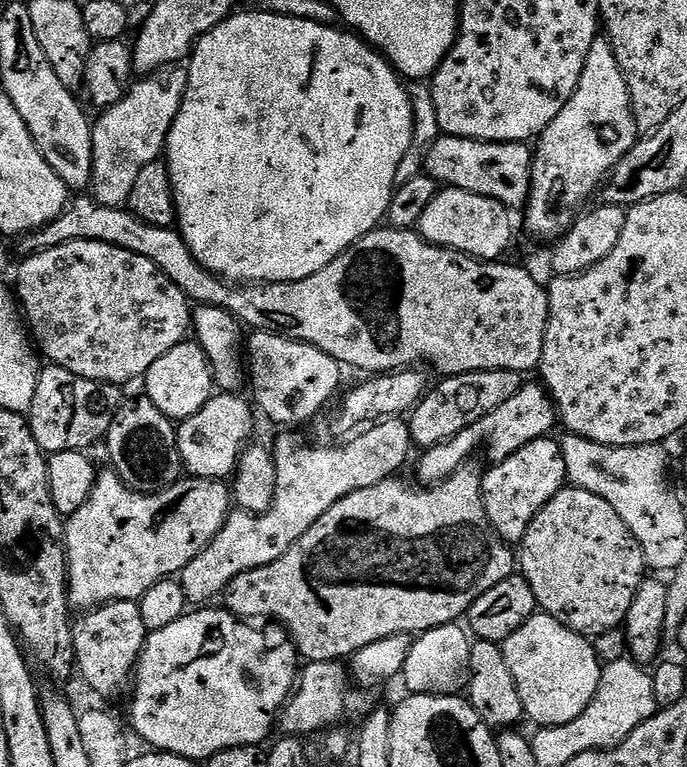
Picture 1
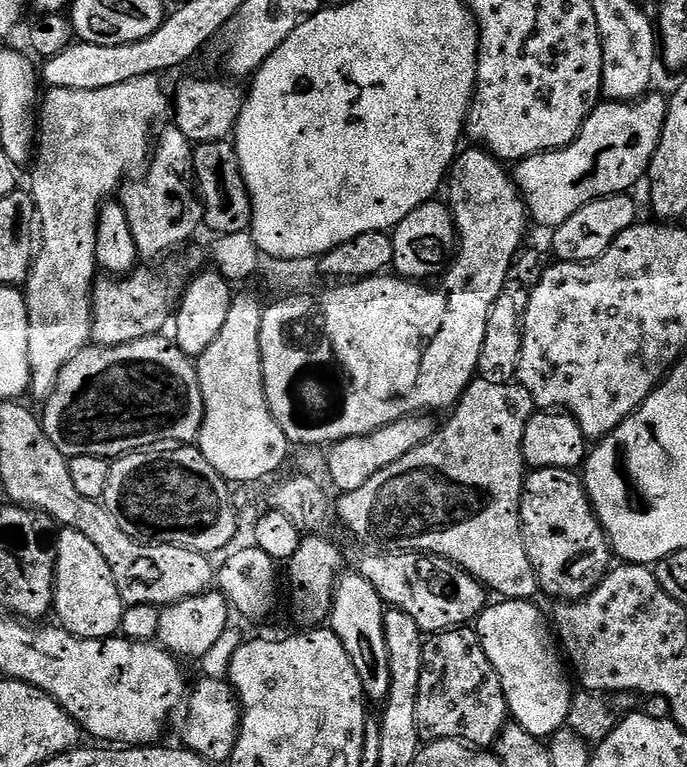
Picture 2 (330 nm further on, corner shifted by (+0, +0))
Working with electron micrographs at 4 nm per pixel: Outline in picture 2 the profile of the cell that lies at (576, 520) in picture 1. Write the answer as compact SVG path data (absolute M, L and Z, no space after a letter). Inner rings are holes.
M537 468L529 471L525 475L524 493L520 499L520 529L522 530L522 538L526 546L526 554L530 558L530 566L534 566L536 577L540 583L540 592L543 595L557 596L557 601L581 600L584 596L588 596L604 581L604 577L608 575L610 569L613 567L614 553L612 551L612 545L608 543L608 535L605 534L604 527L602 527L600 520L596 517L596 512L592 508L588 493L584 491L583 479L571 468Z

